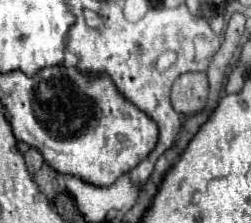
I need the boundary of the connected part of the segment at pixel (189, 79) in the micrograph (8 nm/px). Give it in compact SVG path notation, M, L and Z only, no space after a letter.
M187 72L175 80L171 104L179 114L197 114L207 104L207 92L207 76L203 72Z

